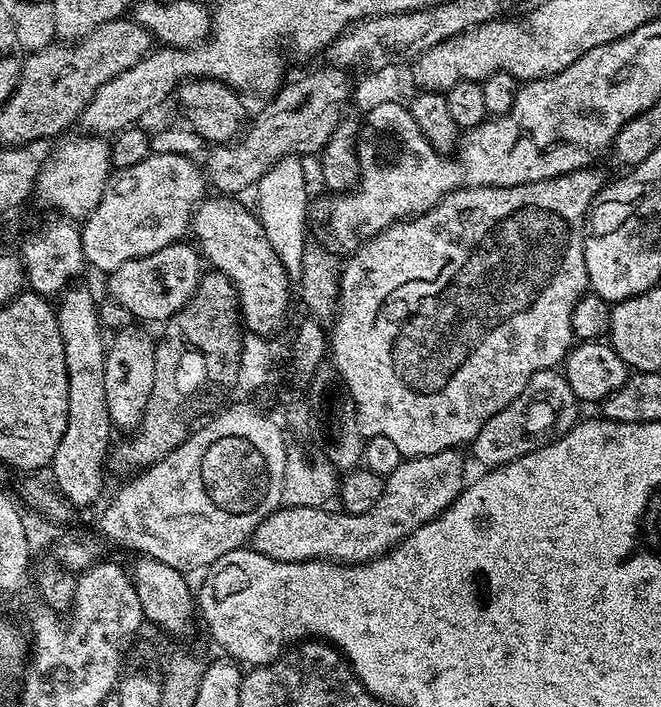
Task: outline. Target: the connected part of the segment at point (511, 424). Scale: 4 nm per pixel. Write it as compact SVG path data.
M559 369L538 371L514 401L494 414L473 440L470 450L484 468L500 467L541 448L558 435L564 435L580 418L580 401Z

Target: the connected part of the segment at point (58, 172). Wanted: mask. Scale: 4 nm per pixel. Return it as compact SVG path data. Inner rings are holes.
M91 134L79 135L73 140L61 139L61 144L53 147L48 161L38 174L34 189L35 195L40 195L46 207L53 208L56 211L53 213L64 218L83 218L94 210L94 206L98 206L112 168L109 141Z

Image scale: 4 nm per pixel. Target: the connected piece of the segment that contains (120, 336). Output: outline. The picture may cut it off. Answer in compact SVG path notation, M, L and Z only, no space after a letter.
M125 326L111 337L106 348L106 366L104 381L106 382L106 410L110 414L113 425L117 429L139 429L142 414L150 402L150 394L158 382L156 371L156 344L144 332L135 326Z

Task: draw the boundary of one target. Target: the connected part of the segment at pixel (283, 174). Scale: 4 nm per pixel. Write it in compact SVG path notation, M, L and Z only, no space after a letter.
M297 155L284 156L278 163L272 164L254 186L254 211L260 218L264 237L270 246L274 246L274 254L278 254L292 282L300 278L302 254L306 247L304 235L308 232L308 180L304 177L304 164L305 161Z

